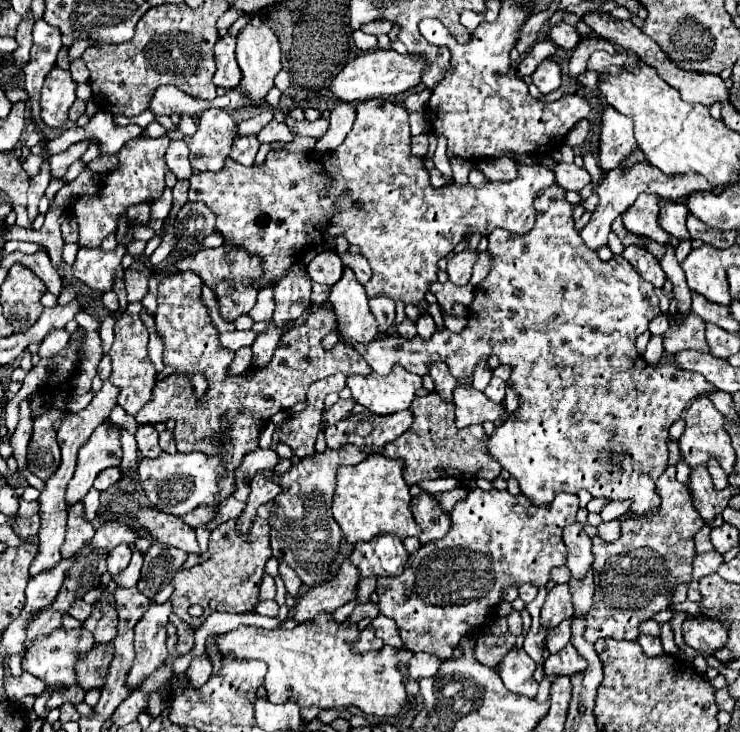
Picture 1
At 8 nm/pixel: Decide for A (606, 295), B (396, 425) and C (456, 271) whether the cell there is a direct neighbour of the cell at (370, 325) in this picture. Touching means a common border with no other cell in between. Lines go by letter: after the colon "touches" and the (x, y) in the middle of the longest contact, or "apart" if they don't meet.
A: touches (361, 343)
B: apart
C: apart

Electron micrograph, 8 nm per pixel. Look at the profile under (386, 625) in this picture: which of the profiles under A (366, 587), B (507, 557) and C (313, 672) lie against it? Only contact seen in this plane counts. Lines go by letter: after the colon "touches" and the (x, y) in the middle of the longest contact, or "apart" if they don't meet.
A: apart
B: touches (396, 627)
C: touches (393, 647)

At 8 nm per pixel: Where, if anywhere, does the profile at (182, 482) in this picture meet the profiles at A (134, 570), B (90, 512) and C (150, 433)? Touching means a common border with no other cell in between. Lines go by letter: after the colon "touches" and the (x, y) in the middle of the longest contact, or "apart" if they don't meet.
A: apart
B: apart
C: touches (152, 457)

